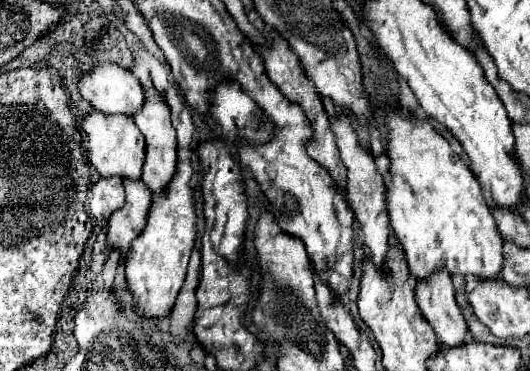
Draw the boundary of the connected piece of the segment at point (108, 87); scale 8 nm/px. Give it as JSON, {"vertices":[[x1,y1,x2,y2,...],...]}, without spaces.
{"vertices":[[102,63,88,71,78,81,78,91,102,113,134,115,144,101,144,91,134,73,114,63]]}

